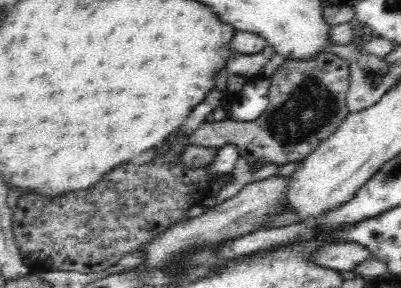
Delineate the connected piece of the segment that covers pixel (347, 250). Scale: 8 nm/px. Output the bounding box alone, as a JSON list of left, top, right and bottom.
[312,241,373,272]

